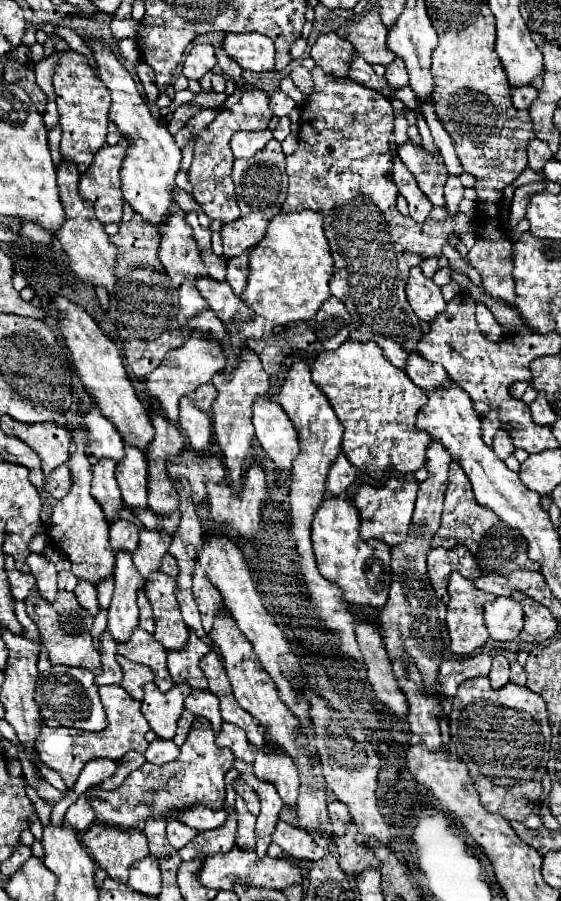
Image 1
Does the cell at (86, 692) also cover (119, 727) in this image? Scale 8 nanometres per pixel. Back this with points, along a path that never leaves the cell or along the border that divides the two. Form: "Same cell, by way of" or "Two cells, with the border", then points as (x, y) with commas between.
Two cells, with the border (60, 726), (86, 732), (100, 732), (100, 730), (107, 728), (109, 722), (99, 697), (99, 687)

